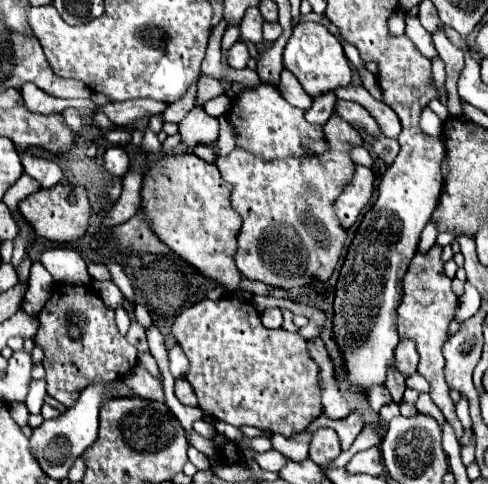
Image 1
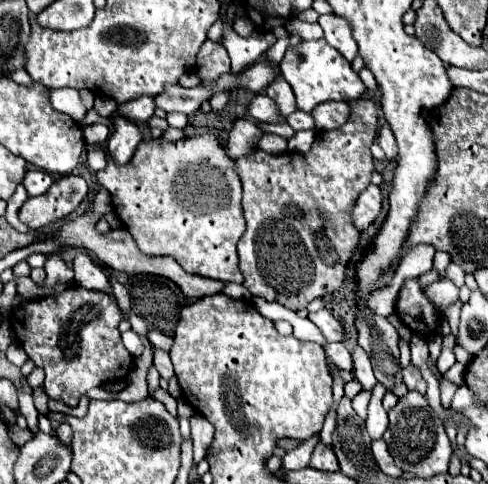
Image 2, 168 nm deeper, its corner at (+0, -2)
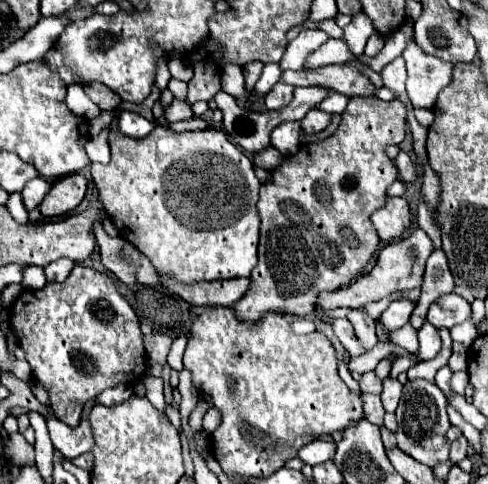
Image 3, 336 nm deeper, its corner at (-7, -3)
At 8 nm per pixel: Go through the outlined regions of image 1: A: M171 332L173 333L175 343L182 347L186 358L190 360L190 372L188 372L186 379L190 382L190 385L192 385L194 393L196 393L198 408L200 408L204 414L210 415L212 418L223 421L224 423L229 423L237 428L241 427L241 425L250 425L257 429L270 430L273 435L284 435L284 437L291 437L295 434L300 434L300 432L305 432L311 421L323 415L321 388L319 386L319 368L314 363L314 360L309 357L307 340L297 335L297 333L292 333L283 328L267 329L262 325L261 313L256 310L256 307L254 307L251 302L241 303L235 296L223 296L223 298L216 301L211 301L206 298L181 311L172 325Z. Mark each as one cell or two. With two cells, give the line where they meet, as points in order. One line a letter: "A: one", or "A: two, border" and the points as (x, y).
A: one

